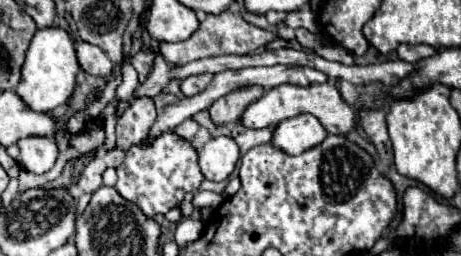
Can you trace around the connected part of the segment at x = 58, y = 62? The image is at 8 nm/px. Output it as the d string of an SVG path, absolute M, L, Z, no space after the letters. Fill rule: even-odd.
M43 28L37 30L31 46L27 50L25 64L21 68L21 82L17 86L17 94L21 100L35 112L53 112L59 104L65 104L75 88L75 78L81 66L75 56L71 36L61 28Z

